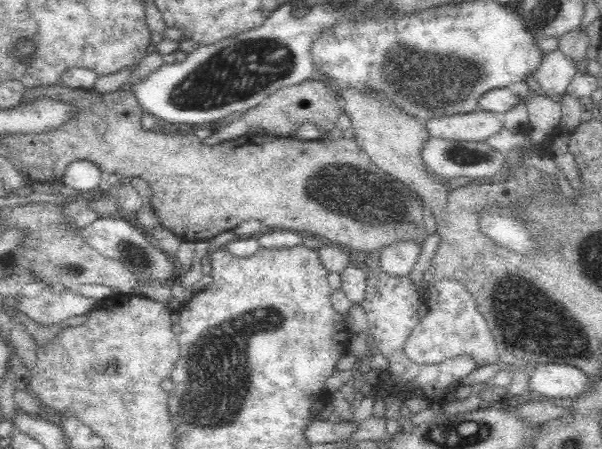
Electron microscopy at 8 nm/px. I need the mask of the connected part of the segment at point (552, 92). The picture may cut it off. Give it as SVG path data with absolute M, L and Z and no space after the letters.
M556 50L546 52L541 67L533 74L546 96L552 98L564 95L576 73L577 65L564 53Z

